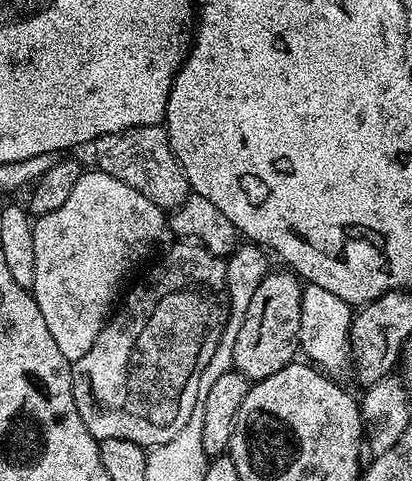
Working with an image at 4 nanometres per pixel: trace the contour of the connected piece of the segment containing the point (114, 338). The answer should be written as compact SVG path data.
M175 241L166 248L163 260L148 273L140 287L135 287L127 295L123 308L116 310L107 320L106 327L101 329L97 341L93 341L93 349L85 353L85 357L74 360L71 368L71 396L77 405L77 413L81 413L81 421L85 421L85 429L94 439L120 439L121 441L133 441L145 449L165 445L165 441L173 441L177 432L189 421L189 417L197 402L197 381L201 381L201 369L205 369L209 357L213 357L213 349L217 347L217 341L221 337L223 327L227 323L227 265L220 256L209 253L199 243L194 241Z

